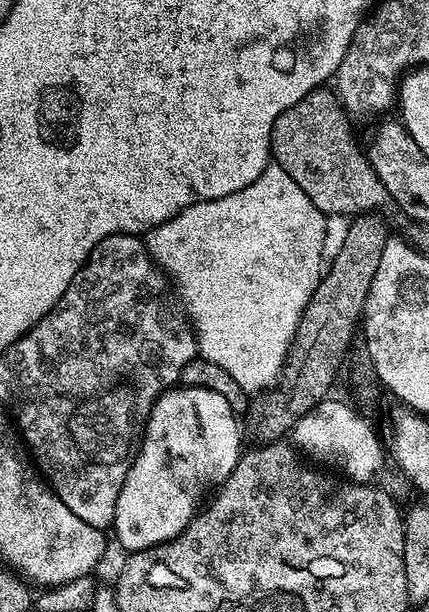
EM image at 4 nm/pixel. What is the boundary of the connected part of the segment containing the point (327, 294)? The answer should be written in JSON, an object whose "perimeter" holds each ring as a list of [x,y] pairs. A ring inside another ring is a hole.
{"perimeter":[[[383,213],[358,214],[351,219],[344,243],[336,250],[332,263],[316,285],[314,296],[306,304],[292,337],[288,355],[275,386],[265,389],[261,398],[253,397],[246,415],[246,438],[256,446],[279,442],[299,418],[306,416],[319,402],[329,397],[328,389],[336,382],[336,373],[344,362],[344,353],[352,342],[356,324],[361,323],[368,304],[374,272],[382,264],[382,252],[390,237]]]}

